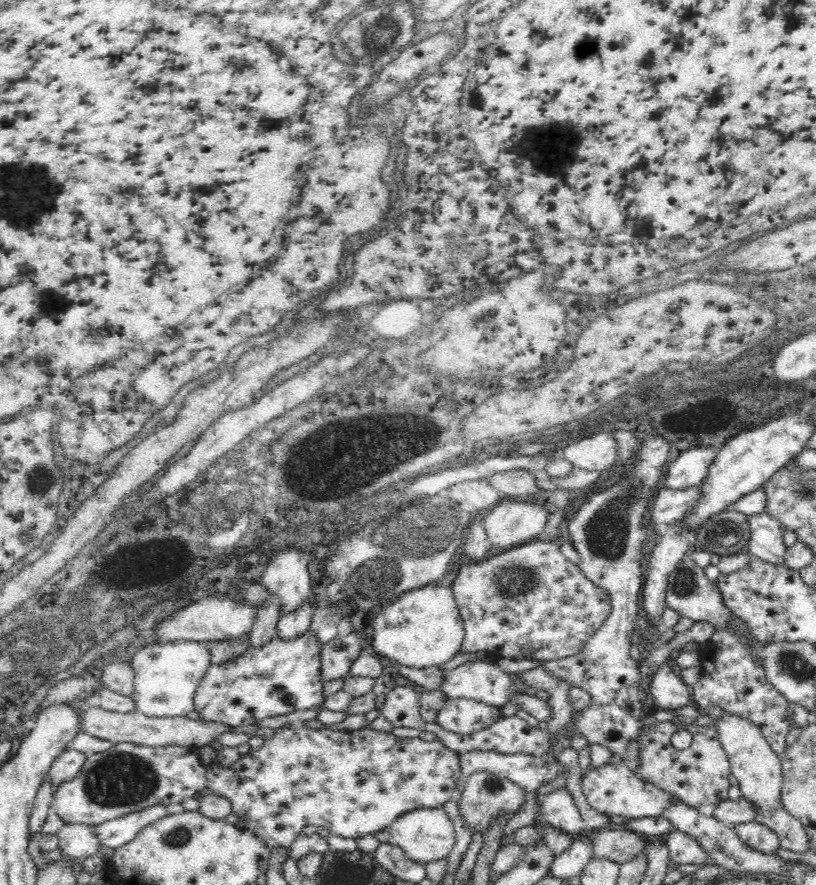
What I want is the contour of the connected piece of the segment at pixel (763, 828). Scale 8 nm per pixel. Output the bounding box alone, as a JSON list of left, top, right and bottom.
[732,820,779,855]

